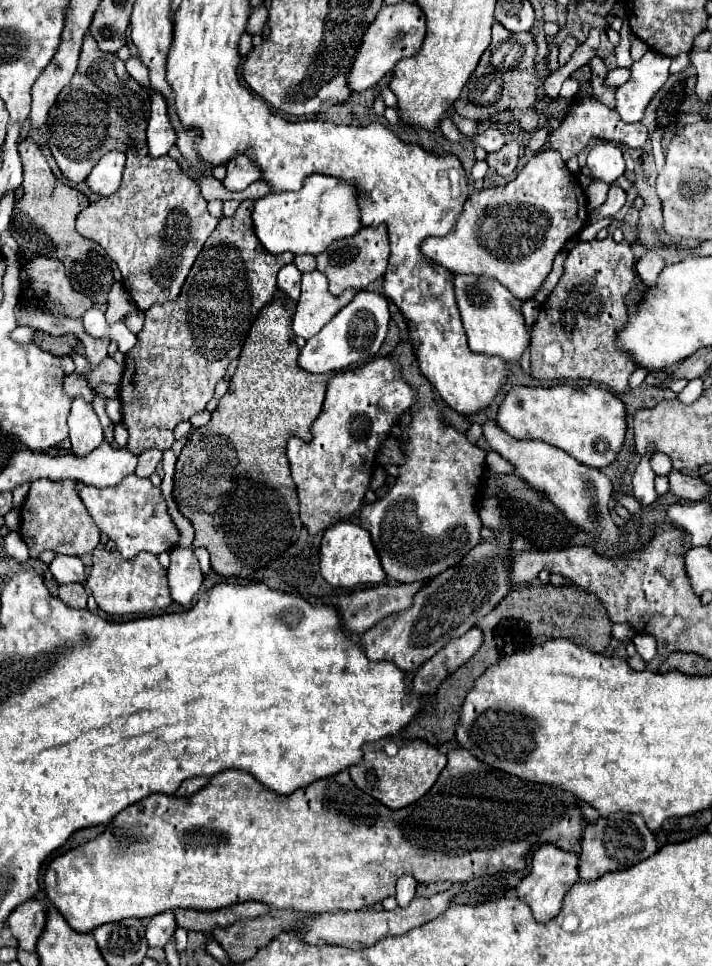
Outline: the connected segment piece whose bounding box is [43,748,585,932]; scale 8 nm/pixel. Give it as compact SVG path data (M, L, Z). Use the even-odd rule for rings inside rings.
M455 748L447 754L447 766L443 768L443 772L439 774L437 782L433 784L433 798L431 792L425 794L423 798L419 798L415 804L401 808L401 810L391 810L387 806L383 806L381 802L377 802L375 798L371 798L369 794L361 792L353 780L349 778L349 772L343 770L335 776L329 778L321 778L317 782L311 782L299 790L295 790L293 794L275 794L269 792L267 788L263 788L259 782L255 782L251 778L251 774L241 772L241 770L225 770L219 772L211 778L211 782L195 792L189 798L179 798L179 796L165 796L165 794L153 794L143 798L141 802L125 808L123 812L119 812L105 828L103 834L99 834L95 840L81 844L69 852L65 852L63 856L57 856L45 870L45 892L47 898L53 902L53 906L63 914L63 918L67 920L67 924L77 930L77 932L93 932L97 926L107 924L107 922L117 922L123 918L153 918L161 912L167 910L177 910L177 908L191 908L191 910L221 910L233 904L241 904L241 902L263 902L271 908L277 910L297 910L303 914L321 914L321 912L339 912L339 910L363 910L367 906L373 906L375 902L385 900L387 896L395 894L395 882L405 876L411 874L417 882L469 882L471 878L479 878L485 874L497 874L497 872L517 872L525 868L525 854L529 852L529 848L533 844L557 844L565 850L577 852L579 854L579 840L583 834L585 824L581 822L581 810L577 806L577 798L573 798L573 794L565 794L561 788L551 788L551 786L543 786L543 784L535 784L535 782L525 782L519 778L513 778L501 770L495 770L483 762L477 762L475 756L471 756L467 750L463 748Z

